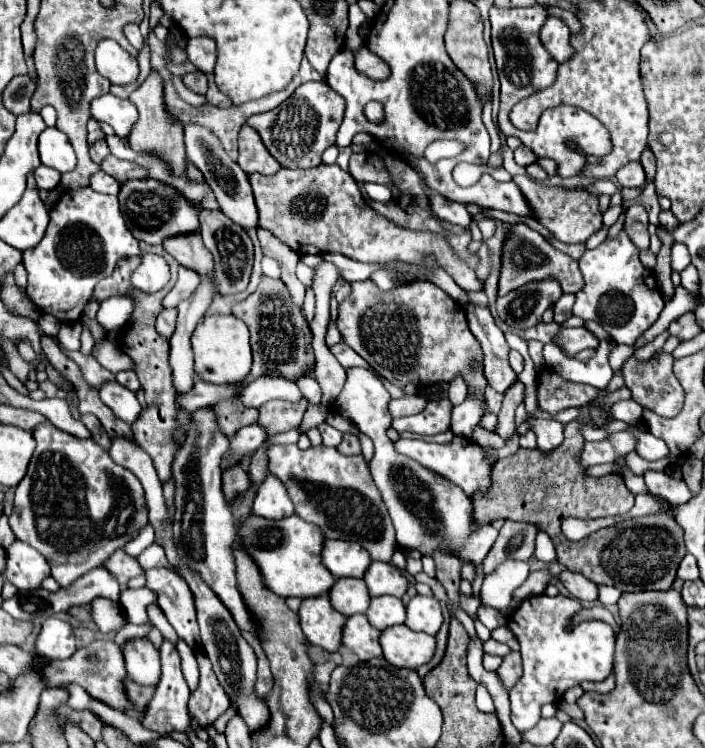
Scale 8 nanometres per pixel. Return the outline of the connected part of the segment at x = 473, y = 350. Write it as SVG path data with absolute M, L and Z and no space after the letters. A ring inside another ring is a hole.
M417 280L407 286L397 286L389 292L381 292L373 286L373 282L353 282L351 296L339 304L337 328L347 342L361 358L369 362L369 366L391 384L405 388L407 384L425 388L433 382L451 382L455 376L463 376L467 388L475 396L483 396L487 388L487 380L483 376L483 352L477 338L471 334L465 310L457 302L453 302L441 288L431 282ZM475 362L481 362L481 374L475 370Z

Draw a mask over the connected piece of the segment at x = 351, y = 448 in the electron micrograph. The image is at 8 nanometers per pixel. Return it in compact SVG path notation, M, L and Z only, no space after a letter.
M343 434L343 442L337 446L337 450L341 454L359 454L361 448L359 448L359 438L355 434Z

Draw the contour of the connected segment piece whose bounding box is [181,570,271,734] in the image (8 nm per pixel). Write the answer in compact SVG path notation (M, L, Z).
M181 570L193 596L195 596L195 608L197 608L197 622L201 628L201 646L203 652L209 656L211 664L213 664L213 672L219 680L219 684L223 686L225 694L231 698L231 702L235 702L237 714L247 722L249 732L259 732L269 724L269 708L267 702L263 698L259 698L255 694L255 682L257 682L257 656L253 652L253 648L245 642L245 638L241 636L241 630L235 626L229 610L219 602L219 598L205 586L205 582L199 582L199 578L195 578L195 574L191 574L191 570Z

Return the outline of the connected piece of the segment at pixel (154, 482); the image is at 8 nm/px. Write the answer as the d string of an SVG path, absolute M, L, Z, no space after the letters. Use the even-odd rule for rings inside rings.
M115 438L109 454L117 464L131 470L143 484L145 498L147 498L147 510L149 510L149 522L155 528L155 538L165 548L167 560L173 566L183 568L183 562L179 562L179 556L175 554L175 548L171 546L171 524L163 526L163 522L167 520L167 510L165 510L165 502L163 502L161 480L155 472L155 466L153 466L149 454L145 454L141 448L137 448L133 442L129 442L125 438Z

